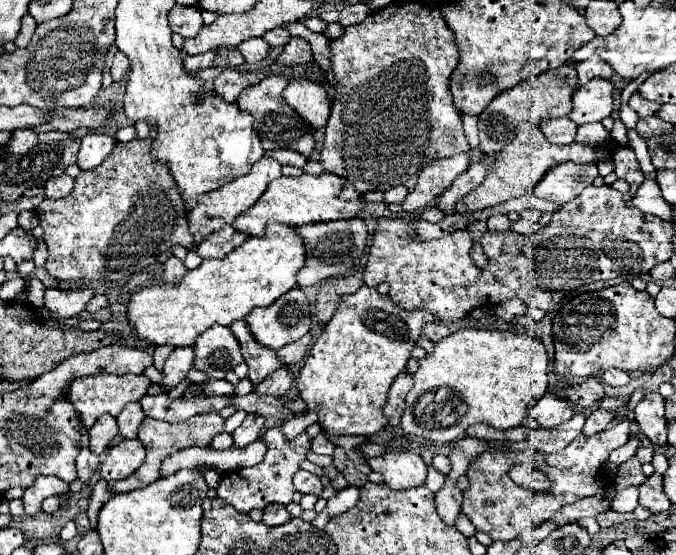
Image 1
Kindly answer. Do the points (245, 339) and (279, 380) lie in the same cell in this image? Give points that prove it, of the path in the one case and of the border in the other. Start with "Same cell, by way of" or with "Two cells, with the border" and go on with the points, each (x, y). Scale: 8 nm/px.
Two cells, with the border (255, 386), (258, 386), (260, 383), (262, 383), (262, 381), (266, 379), (267, 376), (272, 375), (274, 371), (288, 367)

